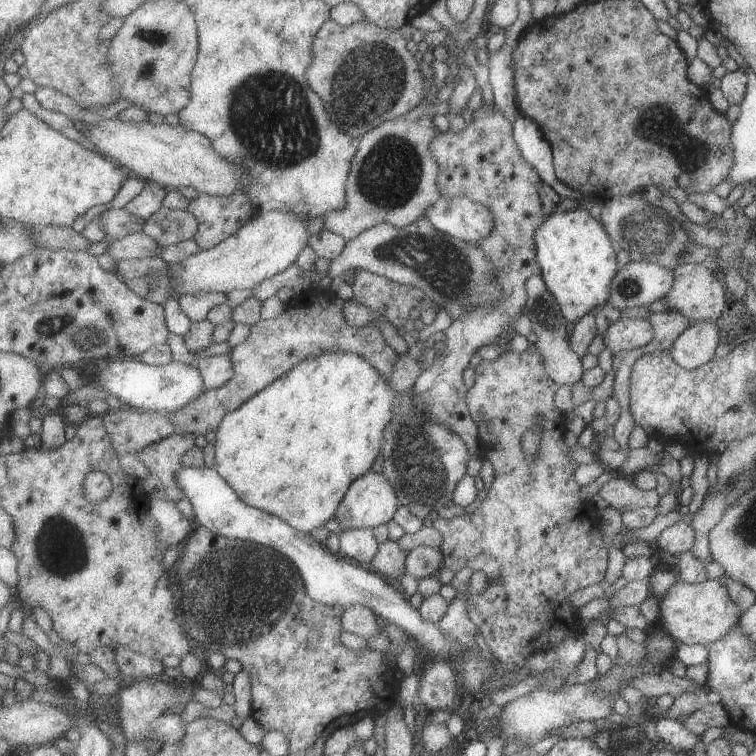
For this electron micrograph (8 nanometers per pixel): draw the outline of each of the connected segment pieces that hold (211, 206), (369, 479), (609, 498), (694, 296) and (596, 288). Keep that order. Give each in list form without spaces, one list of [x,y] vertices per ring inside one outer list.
[[[238,191],[229,197],[200,194],[188,208],[200,222],[196,241],[212,249],[235,234],[258,213],[250,196]]]
[[[369,471],[360,479],[357,479],[348,494],[341,501],[336,520],[339,522],[339,531],[348,531],[349,529],[373,529],[381,524],[387,524],[394,520],[400,507],[400,500],[396,493],[393,483],[384,475],[384,473],[375,473]]]
[[[619,476],[602,484],[597,493],[608,506],[618,511],[637,510],[657,505],[660,496],[655,490],[644,491],[632,484],[631,478]]]
[[[703,263],[681,264],[672,270],[673,284],[664,296],[667,310],[681,313],[692,323],[700,320],[715,321],[725,306],[725,292],[713,274]]]
[[[578,206],[575,210],[553,212],[552,215],[544,217],[544,222],[537,228],[534,237],[537,245],[537,260],[541,260],[540,275],[547,290],[560,306],[561,314],[570,325],[607,302],[610,295],[610,280],[619,267],[615,261],[616,252],[602,224],[593,218],[587,209]]]

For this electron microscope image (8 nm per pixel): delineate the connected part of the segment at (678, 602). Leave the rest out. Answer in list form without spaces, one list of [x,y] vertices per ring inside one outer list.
[[[707,578],[702,583],[682,583],[677,581],[671,584],[659,600],[659,622],[667,630],[667,634],[677,644],[703,645],[719,640],[733,625],[738,622],[738,606],[731,600],[727,589],[715,581]]]

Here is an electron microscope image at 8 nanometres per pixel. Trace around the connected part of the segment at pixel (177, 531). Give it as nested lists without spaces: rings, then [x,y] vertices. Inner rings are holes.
[[[167,499],[151,500],[150,511],[160,526],[160,541],[165,548],[189,538],[196,527],[196,522],[188,519],[182,510],[179,510],[176,501]]]

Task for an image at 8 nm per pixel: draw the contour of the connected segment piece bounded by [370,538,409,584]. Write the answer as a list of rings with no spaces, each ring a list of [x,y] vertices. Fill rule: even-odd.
[[[388,538],[384,543],[379,544],[377,556],[371,560],[370,567],[381,573],[389,581],[398,584],[400,576],[407,573],[406,560],[408,552],[397,544],[397,541],[391,541]]]

